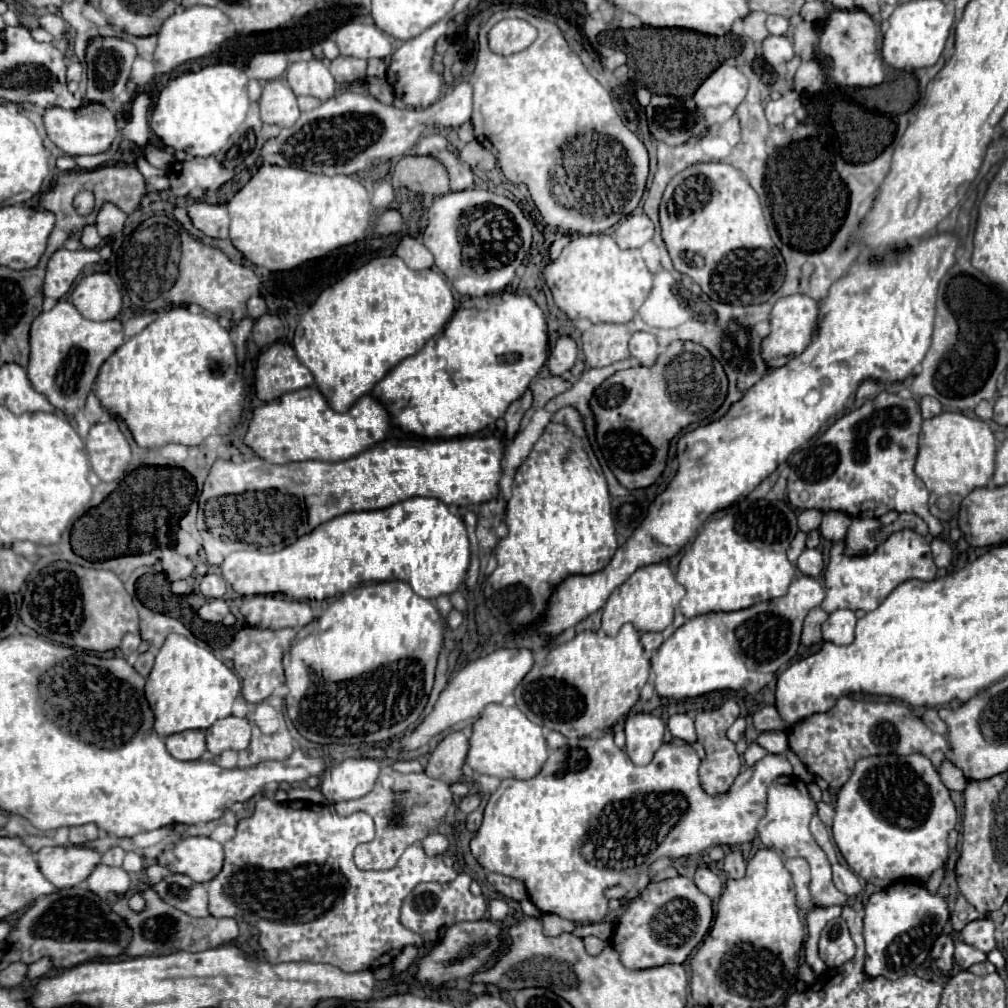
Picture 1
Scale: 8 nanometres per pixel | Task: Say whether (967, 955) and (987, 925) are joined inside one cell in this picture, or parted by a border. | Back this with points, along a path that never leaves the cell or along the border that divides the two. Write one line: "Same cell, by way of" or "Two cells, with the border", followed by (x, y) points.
Two cells, with the border (958, 939), (987, 955)

